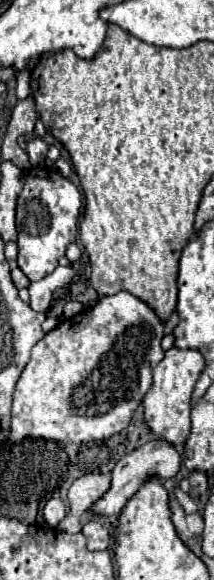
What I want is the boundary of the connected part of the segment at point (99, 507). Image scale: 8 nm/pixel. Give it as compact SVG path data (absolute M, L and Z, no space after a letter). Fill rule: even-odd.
M164 439L148 441L146 445L138 447L130 455L124 455L116 463L116 467L112 469L112 485L98 501L94 501L94 505L90 507L92 515L118 515L122 511L122 507L126 505L126 501L138 491L138 485L142 485L142 481L146 481L146 477L150 477L150 473L158 475L160 479L170 479L180 471L180 467L182 467L182 457L174 445L170 445Z

